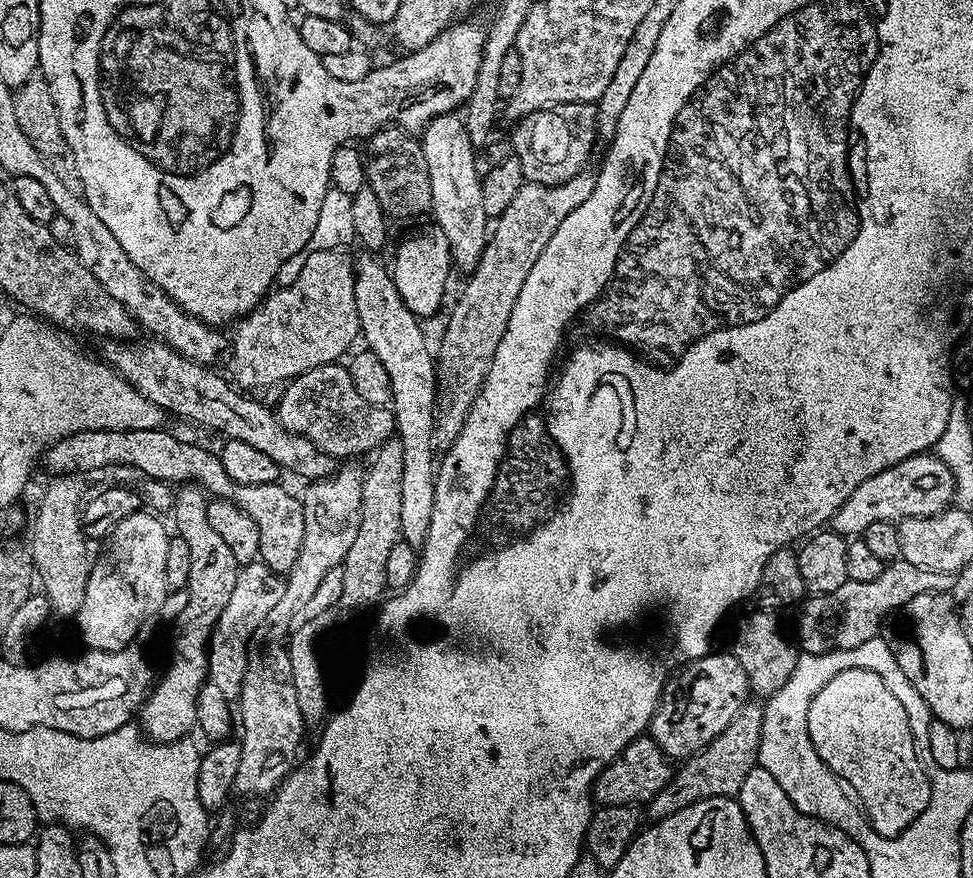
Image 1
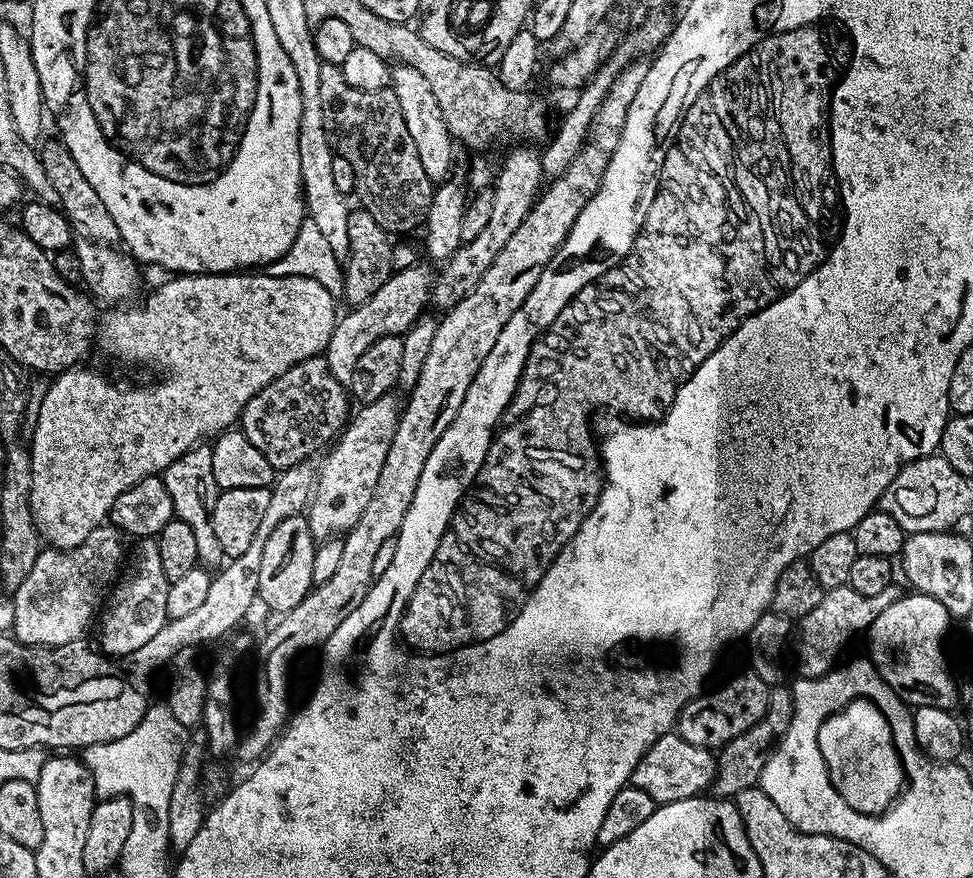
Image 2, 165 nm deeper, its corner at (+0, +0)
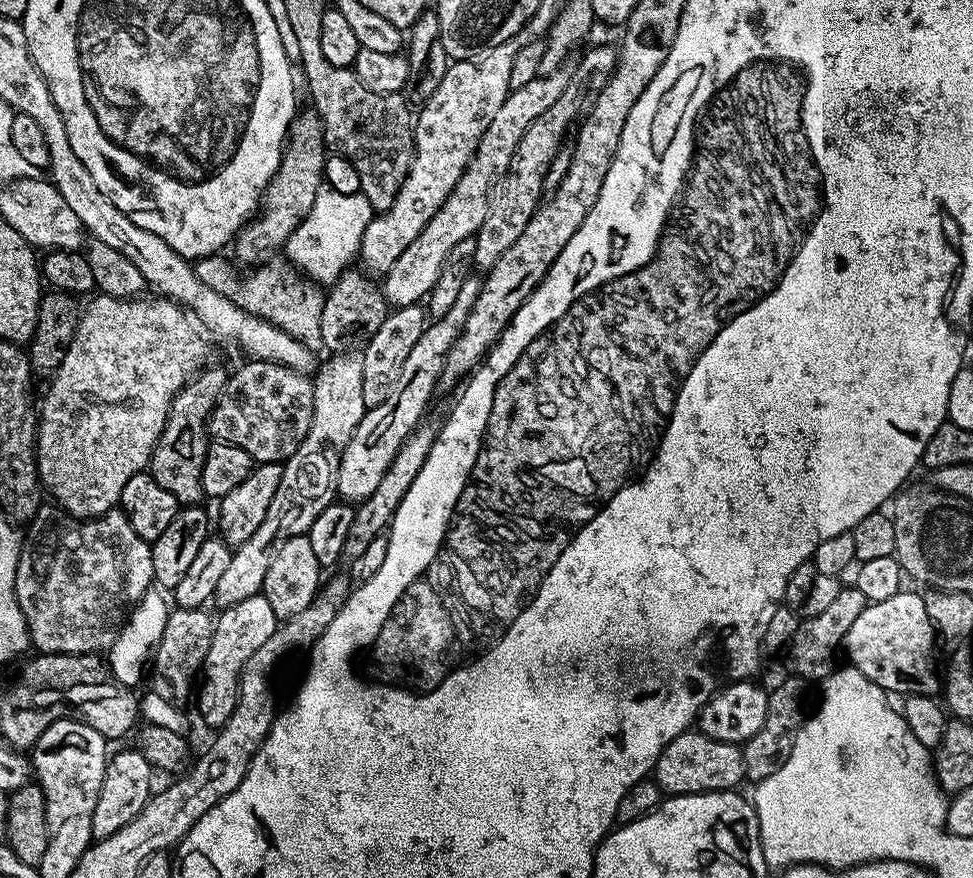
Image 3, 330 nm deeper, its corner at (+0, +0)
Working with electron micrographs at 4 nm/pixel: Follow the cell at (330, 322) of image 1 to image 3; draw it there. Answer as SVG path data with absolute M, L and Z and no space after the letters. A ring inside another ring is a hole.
M96 294L92 298L93 300L86 304L86 307L81 311L76 333L62 358L62 362L51 373L50 379L52 381L48 384L48 393L45 394L44 401L40 404L40 424L38 420L35 425L36 470L41 485L46 489L48 496L52 495L49 497L55 503L59 504L65 512L76 517L77 520L90 520L113 511L119 505L122 486L126 486L126 482L130 482L130 478L134 478L134 474L143 472L149 467L152 451L166 424L168 407L172 405L172 399L180 393L181 388L189 380L195 377L197 372L205 367L204 355L208 352L207 346L204 345L205 337L194 327L189 313L185 312L176 301L168 299L167 296L152 294L149 300L144 300L145 298L123 300L122 298Z

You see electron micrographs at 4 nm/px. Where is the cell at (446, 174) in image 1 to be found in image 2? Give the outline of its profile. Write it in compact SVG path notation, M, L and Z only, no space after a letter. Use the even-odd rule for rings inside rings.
M405 64L392 68L391 90L397 95L398 104L402 108L403 119L410 135L414 138L415 149L418 150L419 161L426 170L426 177L433 182L443 182L448 179L452 170L452 153L454 141L448 132L446 118L442 118L442 110L434 98L434 90L430 90L426 78Z

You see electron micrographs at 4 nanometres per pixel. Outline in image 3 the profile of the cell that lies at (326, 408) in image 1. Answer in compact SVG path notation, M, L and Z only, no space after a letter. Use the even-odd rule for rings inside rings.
M249 359L244 363L248 364L229 375L214 410L208 415L208 431L217 441L246 450L246 454L250 454L253 461L261 464L287 462L310 430L314 414L313 381L303 372L295 372L293 368L274 362Z

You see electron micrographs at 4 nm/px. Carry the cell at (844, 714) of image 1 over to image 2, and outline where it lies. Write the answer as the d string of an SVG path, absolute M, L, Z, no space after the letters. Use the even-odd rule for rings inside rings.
M867 699L852 700L844 708L828 716L819 726L818 746L824 767L828 769L829 783L834 786L840 797L852 809L861 812L861 815L876 816L887 811L899 799L906 777L904 766L896 752L889 721L881 713L877 703Z

